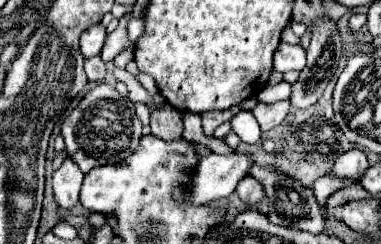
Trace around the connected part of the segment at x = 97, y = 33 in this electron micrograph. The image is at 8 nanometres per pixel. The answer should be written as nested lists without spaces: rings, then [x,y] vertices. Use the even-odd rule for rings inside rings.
[[[93,24],[89,26],[83,34],[81,34],[81,52],[85,58],[91,58],[91,56],[97,56],[105,44],[105,28],[103,24]]]

